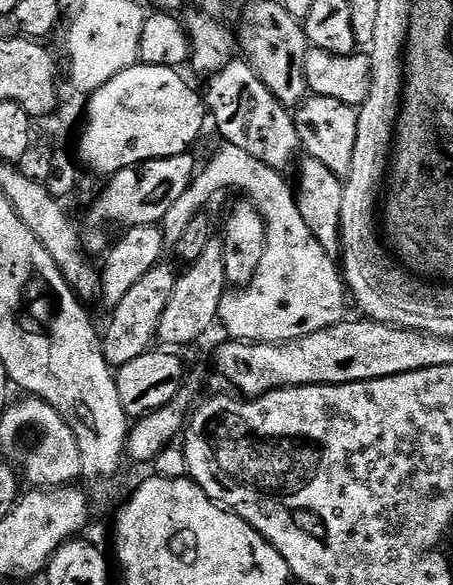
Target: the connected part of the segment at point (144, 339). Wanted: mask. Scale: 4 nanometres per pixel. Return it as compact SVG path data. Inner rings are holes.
M159 263L151 267L151 271L147 271L143 279L139 279L139 283L135 283L135 287L131 287L131 291L127 291L127 295L123 295L123 299L112 306L113 318L110 319L109 326L103 329L101 350L107 363L114 369L121 368L131 359L148 352L149 343L153 343L156 338L157 321L163 315L163 307L167 307L167 299L171 299L171 291L175 291L178 279L178 274L173 273L172 267L165 264Z

